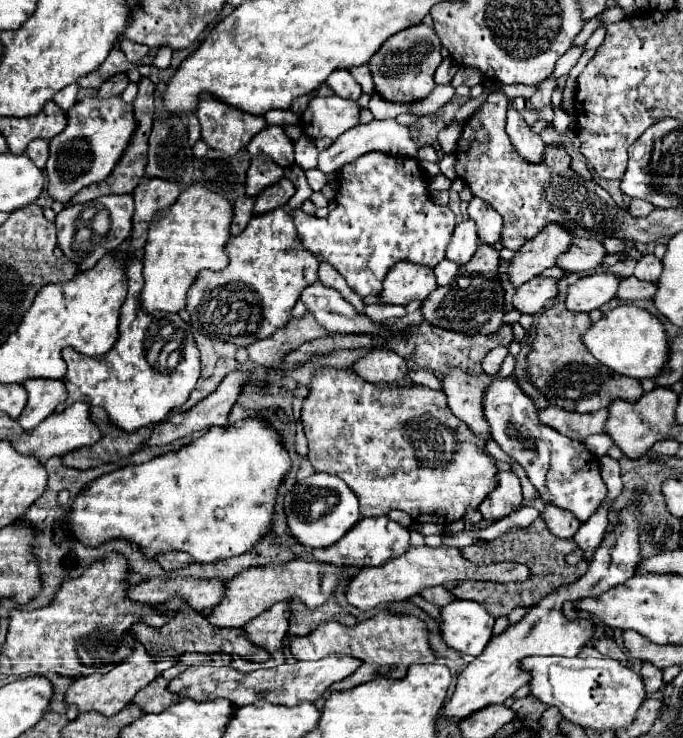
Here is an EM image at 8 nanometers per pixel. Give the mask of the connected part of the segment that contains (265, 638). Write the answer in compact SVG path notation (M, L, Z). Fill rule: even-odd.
M280 601L266 609L262 615L254 617L244 629L252 643L262 645L270 651L270 659L264 663L252 663L242 657L234 657L230 667L238 671L256 671L256 669L272 669L282 663L286 663L284 651L282 651L282 639L288 633L290 627L290 601Z

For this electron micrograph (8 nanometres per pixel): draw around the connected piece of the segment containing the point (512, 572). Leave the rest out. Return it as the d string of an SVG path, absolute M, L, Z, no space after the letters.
M410 547L402 557L396 557L380 567L364 567L348 585L348 601L358 609L372 609L376 605L404 601L414 595L420 595L428 587L456 583L456 581L526 581L530 579L530 569L522 563L490 563L490 565L474 565L466 557L460 555L456 547Z

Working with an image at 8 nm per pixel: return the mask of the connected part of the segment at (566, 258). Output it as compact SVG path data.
M576 239L572 243L572 247L558 257L556 265L568 273L570 271L588 271L588 269L600 267L606 255L608 253L606 253L604 245L598 243L596 239Z

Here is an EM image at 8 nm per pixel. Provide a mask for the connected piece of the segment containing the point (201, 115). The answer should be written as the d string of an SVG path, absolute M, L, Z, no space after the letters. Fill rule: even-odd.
M210 93L200 95L196 117L200 119L202 139L206 145L226 151L228 155L238 153L258 131L262 131L262 127L266 127L262 115L238 111Z

